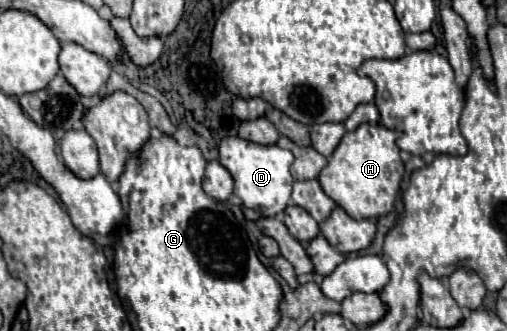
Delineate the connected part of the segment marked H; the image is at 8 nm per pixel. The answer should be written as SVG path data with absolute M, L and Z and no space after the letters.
M363 123L354 132L346 132L342 136L338 148L322 168L318 182L324 192L348 212L348 216L362 220L378 218L392 210L402 174L404 164L400 160L400 148L396 146L396 132L381 124Z

